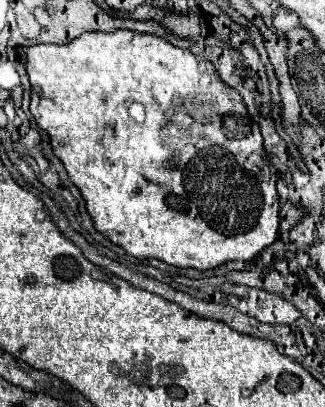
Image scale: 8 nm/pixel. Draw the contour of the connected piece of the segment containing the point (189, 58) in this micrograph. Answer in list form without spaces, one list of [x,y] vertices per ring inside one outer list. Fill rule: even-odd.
[[[115,30],[111,34],[85,32],[83,36],[71,40],[69,44],[31,46],[27,50],[27,74],[33,90],[31,106],[29,106],[31,114],[35,116],[39,128],[51,136],[51,146],[55,154],[61,158],[61,162],[65,164],[69,180],[81,190],[95,228],[103,236],[107,236],[113,244],[121,246],[127,254],[135,258],[159,258],[179,268],[209,270],[229,260],[251,260],[257,254],[261,254],[269,244],[275,242],[279,232],[279,206],[281,206],[279,192],[277,192],[277,180],[279,180],[277,168],[273,166],[273,162],[269,160],[263,148],[261,130],[257,122],[251,120],[243,98],[237,94],[237,90],[221,82],[217,68],[207,58],[199,58],[191,50],[173,46],[171,42],[155,34],[137,34],[131,30]],[[253,154],[263,158],[263,164],[269,170],[269,178],[261,178],[261,174],[253,174],[245,168],[245,162]]]

